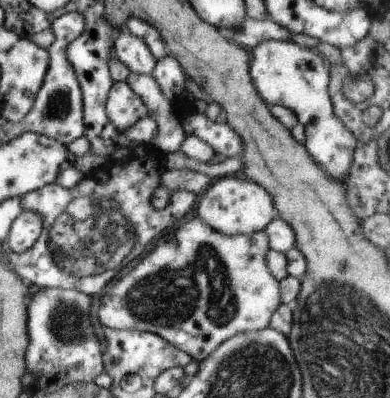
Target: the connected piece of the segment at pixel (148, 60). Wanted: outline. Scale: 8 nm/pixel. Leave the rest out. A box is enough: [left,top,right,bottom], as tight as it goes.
[114,30,157,76]

